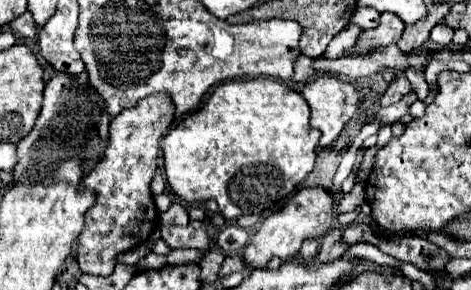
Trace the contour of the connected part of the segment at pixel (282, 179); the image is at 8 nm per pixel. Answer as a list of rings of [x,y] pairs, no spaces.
[[[248,78],[216,86],[202,110],[186,114],[164,138],[164,170],[172,192],[186,202],[216,200],[222,216],[228,220],[272,208],[314,170],[321,132],[310,128],[308,118],[310,110],[304,98],[278,80]]]

